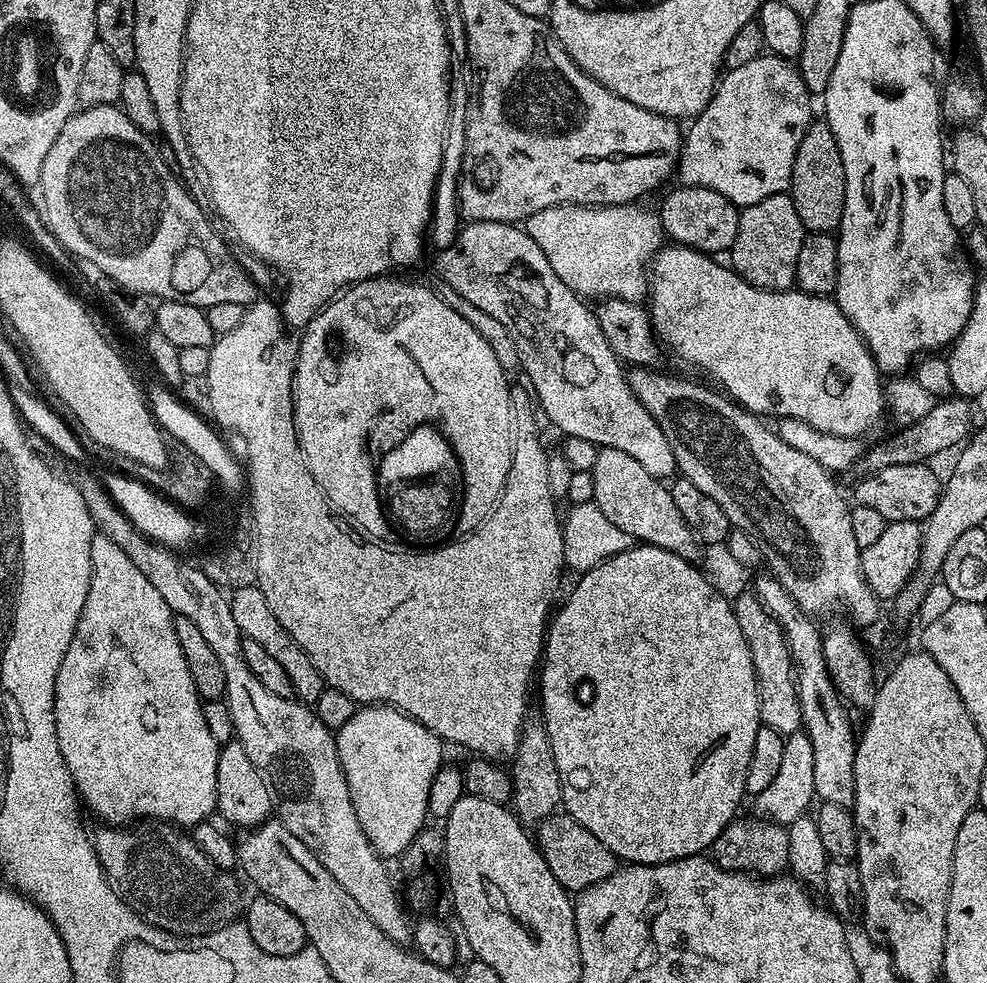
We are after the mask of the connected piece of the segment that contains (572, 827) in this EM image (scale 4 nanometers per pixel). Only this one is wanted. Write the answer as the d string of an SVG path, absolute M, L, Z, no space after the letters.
M567 814L547 816L538 825L538 844L544 853L546 862L558 878L560 885L569 893L579 894L585 892L590 886L610 878L618 867L618 858L609 848L602 846L586 826L582 826L574 817Z

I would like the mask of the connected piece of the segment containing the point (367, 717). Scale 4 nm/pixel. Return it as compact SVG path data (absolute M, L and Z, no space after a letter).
M387 704L357 707L349 721L341 728L335 729L334 735L346 786L350 790L350 802L354 802L354 814L358 814L358 822L366 838L379 856L403 857L405 850L412 845L414 838L429 819L430 786L438 770L445 763L445 745L440 737L434 735L419 720Z

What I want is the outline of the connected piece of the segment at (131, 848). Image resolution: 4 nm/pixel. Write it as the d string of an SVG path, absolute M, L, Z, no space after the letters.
M145 819L131 826L100 826L91 837L98 862L110 886L149 924L174 936L207 936L218 926L233 923L241 915L240 884L231 871L219 868L197 846L187 831L163 820Z

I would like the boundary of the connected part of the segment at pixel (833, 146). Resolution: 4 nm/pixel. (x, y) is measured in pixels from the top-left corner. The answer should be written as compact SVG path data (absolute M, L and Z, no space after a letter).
M813 122L809 124L806 134L802 134L798 154L794 154L790 195L794 210L798 210L798 218L802 218L808 232L835 233L839 229L846 202L846 174L838 142L834 142L834 134L828 123Z

